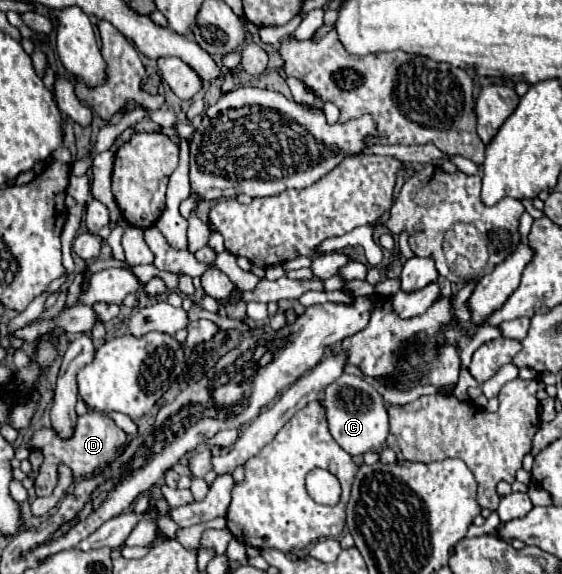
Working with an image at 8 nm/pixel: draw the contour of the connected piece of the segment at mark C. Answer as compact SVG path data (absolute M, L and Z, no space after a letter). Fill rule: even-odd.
M343 373L339 377L339 381L333 381L331 385L327 385L327 389L323 391L321 405L327 413L329 431L331 431L333 439L349 455L359 455L369 449L383 449L385 447L385 439L389 433L387 407L385 407L383 397L377 393L377 389L371 383L367 383L363 377Z

